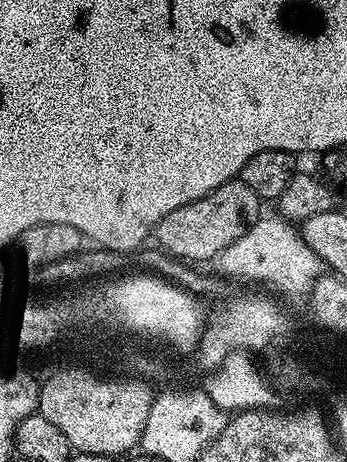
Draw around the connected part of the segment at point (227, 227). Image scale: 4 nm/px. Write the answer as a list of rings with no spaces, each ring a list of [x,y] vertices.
[[[235,178],[224,182],[224,186],[216,186],[216,190],[204,194],[204,198],[196,198],[196,202],[188,202],[188,206],[176,206],[172,214],[164,214],[152,236],[155,241],[158,239],[156,244],[159,249],[177,260],[213,261],[259,219],[258,204],[260,197],[252,190],[252,186],[244,186],[241,178]]]

